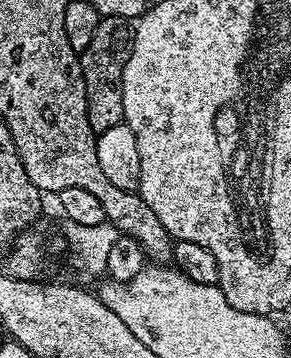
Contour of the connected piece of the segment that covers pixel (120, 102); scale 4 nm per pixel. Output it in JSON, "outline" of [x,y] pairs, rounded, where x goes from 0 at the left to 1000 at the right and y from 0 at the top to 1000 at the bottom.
{"outline":[[[354,45],[330,73],[330,106],[275,151],[282,215],[296,243],[296,293],[302,296],[302,352],[326,374],[385,363],[385,352],[426,338],[426,263],[419,260],[419,209],[433,182],[433,156],[447,145],[454,109],[450,59],[423,45]]]}

